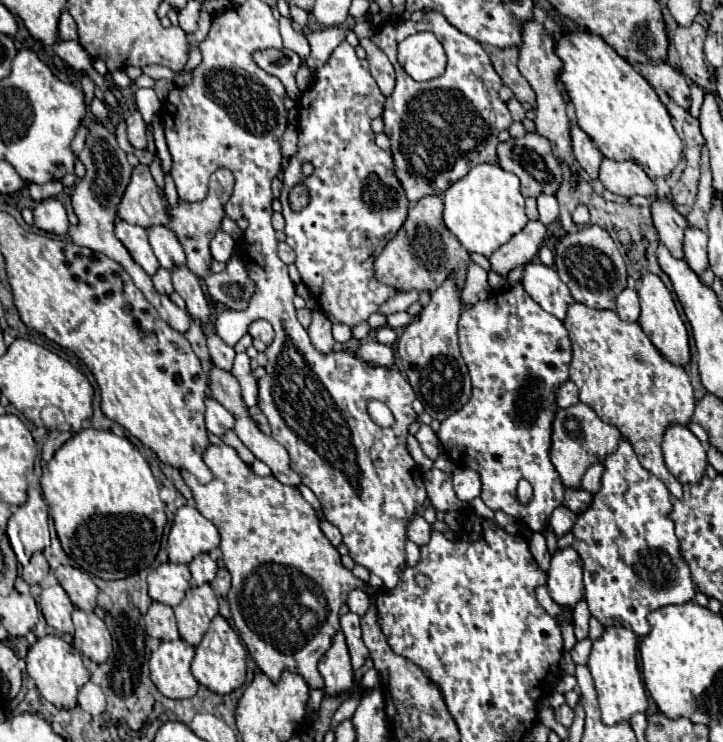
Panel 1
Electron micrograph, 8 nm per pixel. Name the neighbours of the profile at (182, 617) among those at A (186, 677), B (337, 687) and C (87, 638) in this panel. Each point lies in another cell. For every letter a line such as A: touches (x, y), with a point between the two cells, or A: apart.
A: touches (187, 642)
B: apart
C: apart

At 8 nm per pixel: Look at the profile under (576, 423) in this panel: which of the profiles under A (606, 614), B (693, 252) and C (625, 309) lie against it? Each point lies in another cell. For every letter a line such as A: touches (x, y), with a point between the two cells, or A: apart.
A: touches (613, 452)
B: apart
C: apart

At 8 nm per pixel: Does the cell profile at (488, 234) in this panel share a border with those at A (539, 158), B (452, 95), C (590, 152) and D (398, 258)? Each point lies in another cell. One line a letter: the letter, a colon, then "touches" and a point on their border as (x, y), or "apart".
A: touches (515, 176)
B: touches (467, 173)
C: apart
D: touches (450, 230)

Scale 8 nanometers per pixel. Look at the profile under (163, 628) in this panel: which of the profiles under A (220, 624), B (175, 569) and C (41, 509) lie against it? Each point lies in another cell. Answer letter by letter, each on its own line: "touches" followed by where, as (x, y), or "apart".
A: apart
B: touches (163, 603)
C: apart

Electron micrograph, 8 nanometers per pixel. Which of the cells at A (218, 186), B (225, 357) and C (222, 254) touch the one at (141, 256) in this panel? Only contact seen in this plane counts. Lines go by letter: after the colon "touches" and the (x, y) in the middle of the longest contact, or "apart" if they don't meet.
A: touches (132, 223)
B: apart
C: apart

